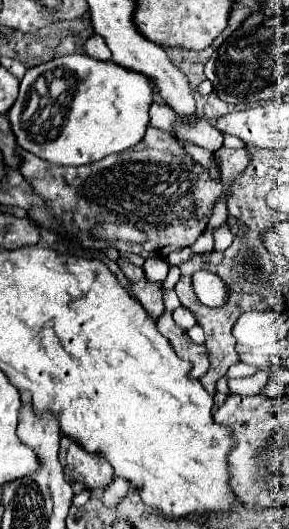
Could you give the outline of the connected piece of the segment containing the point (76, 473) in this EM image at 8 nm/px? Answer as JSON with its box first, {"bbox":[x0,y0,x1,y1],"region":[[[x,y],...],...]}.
{"bbox":[60,439,114,489],"region":[[[60,439],[60,463],[72,483],[82,483],[86,489],[104,489],[114,479],[112,465],[96,453],[88,453],[72,439]]]}

